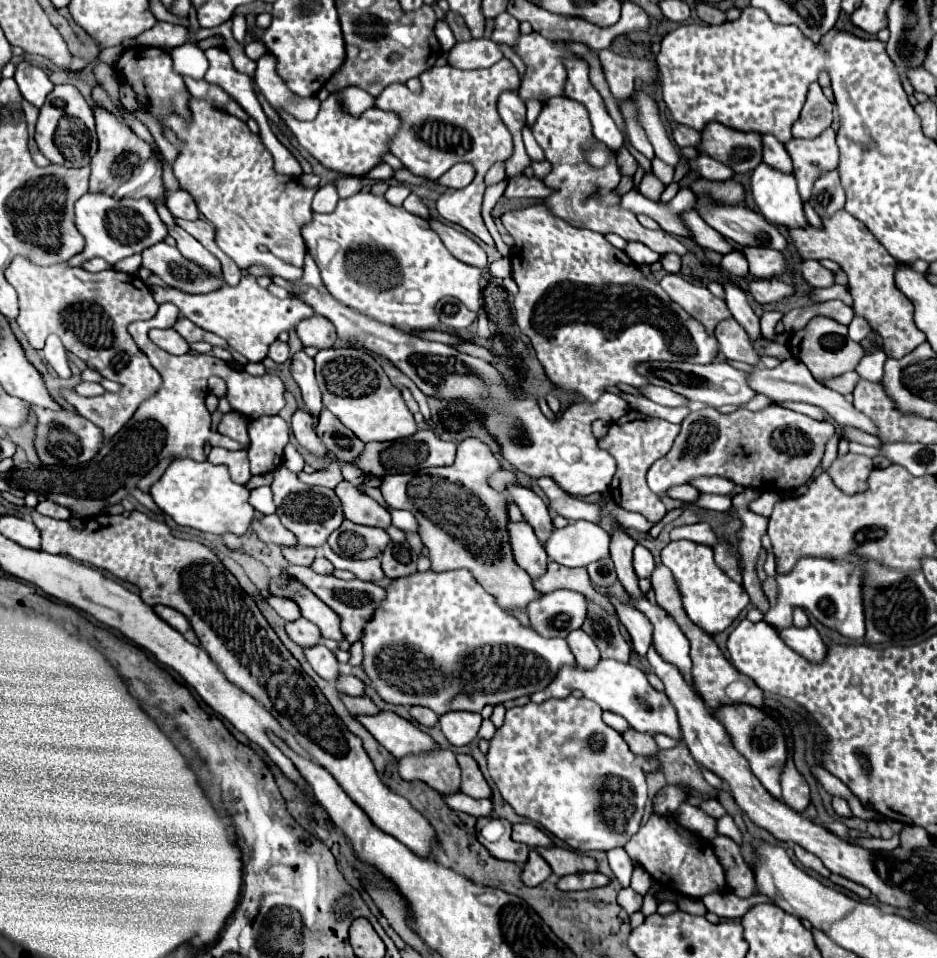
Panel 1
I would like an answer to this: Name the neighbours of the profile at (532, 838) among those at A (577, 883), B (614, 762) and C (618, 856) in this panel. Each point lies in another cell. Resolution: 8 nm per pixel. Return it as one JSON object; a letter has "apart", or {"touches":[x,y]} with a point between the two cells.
{"A":"apart","B":{"touches":[536,824]},"C":"apart"}

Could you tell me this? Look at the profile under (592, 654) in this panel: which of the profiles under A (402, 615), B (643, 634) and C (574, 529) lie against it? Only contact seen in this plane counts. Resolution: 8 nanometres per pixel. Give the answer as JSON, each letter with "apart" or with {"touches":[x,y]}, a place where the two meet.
{"A":{"touches":[571,651]},"B":"apart","C":"apart"}

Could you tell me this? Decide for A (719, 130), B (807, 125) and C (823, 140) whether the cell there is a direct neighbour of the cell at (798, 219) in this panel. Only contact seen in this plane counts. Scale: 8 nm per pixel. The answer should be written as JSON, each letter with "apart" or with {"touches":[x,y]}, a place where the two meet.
{"A":{"touches":[756,165]},"B":"apart","C":{"touches":[797,186]}}

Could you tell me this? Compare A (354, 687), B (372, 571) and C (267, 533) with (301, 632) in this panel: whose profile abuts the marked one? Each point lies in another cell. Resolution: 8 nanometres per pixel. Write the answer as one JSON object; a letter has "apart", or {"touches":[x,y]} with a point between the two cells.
{"A":"apart","B":"apart","C":"apart"}

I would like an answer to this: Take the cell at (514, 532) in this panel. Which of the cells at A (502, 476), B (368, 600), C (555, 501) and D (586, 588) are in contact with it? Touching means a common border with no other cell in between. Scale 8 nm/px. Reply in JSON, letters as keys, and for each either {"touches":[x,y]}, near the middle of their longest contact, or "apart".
{"A":"apart","B":"apart","C":"apart","D":{"touches":[543,572]}}

